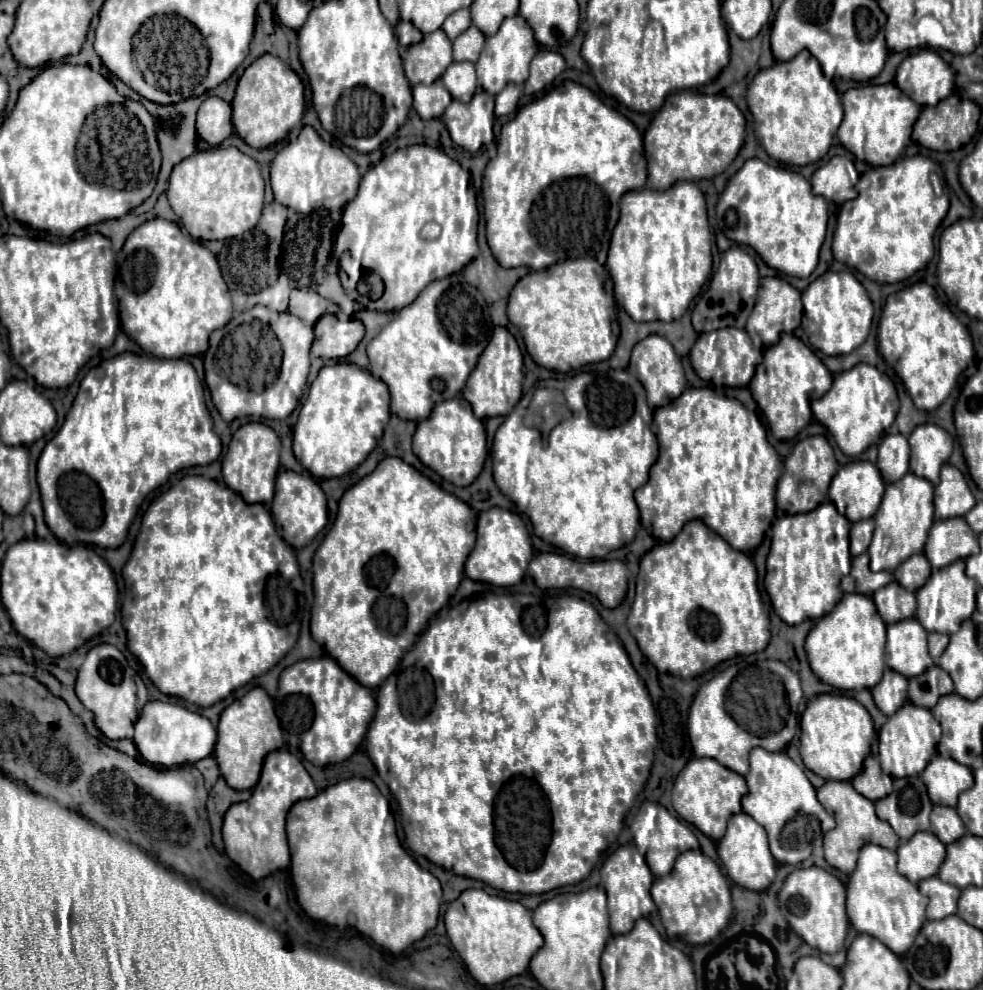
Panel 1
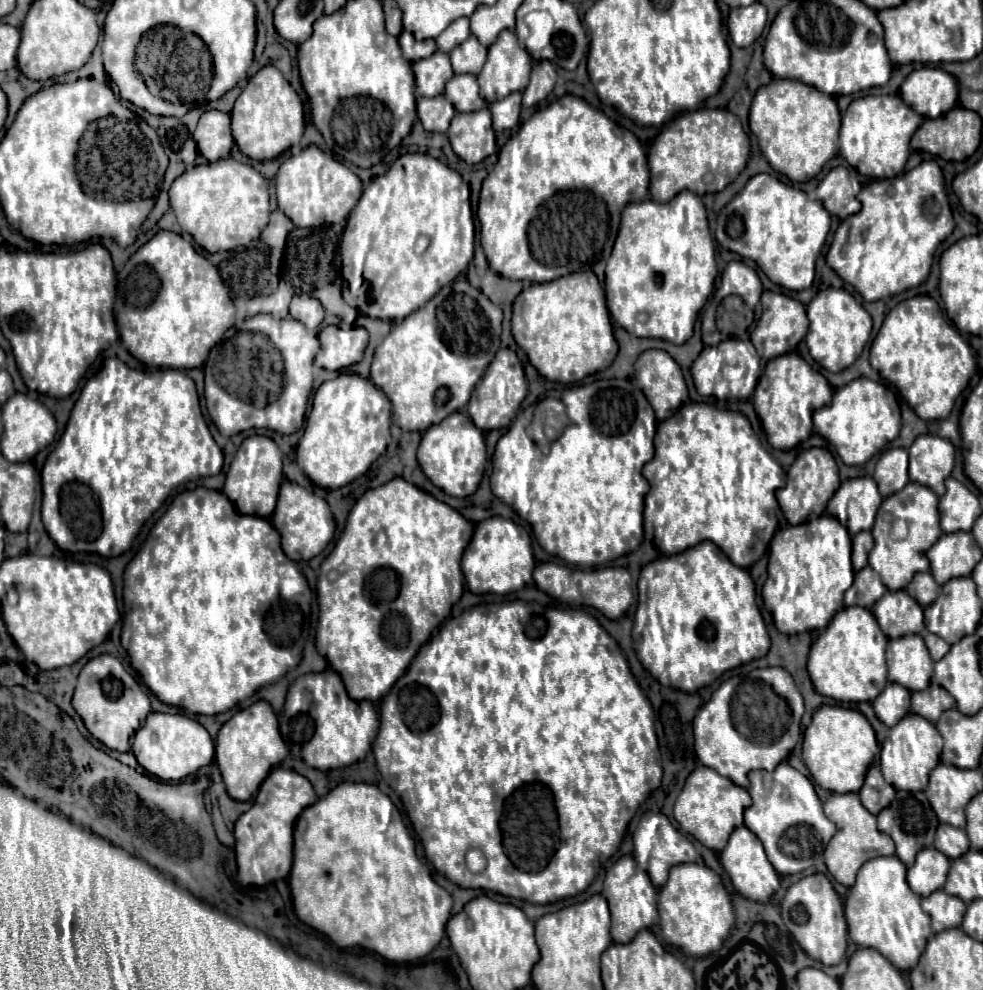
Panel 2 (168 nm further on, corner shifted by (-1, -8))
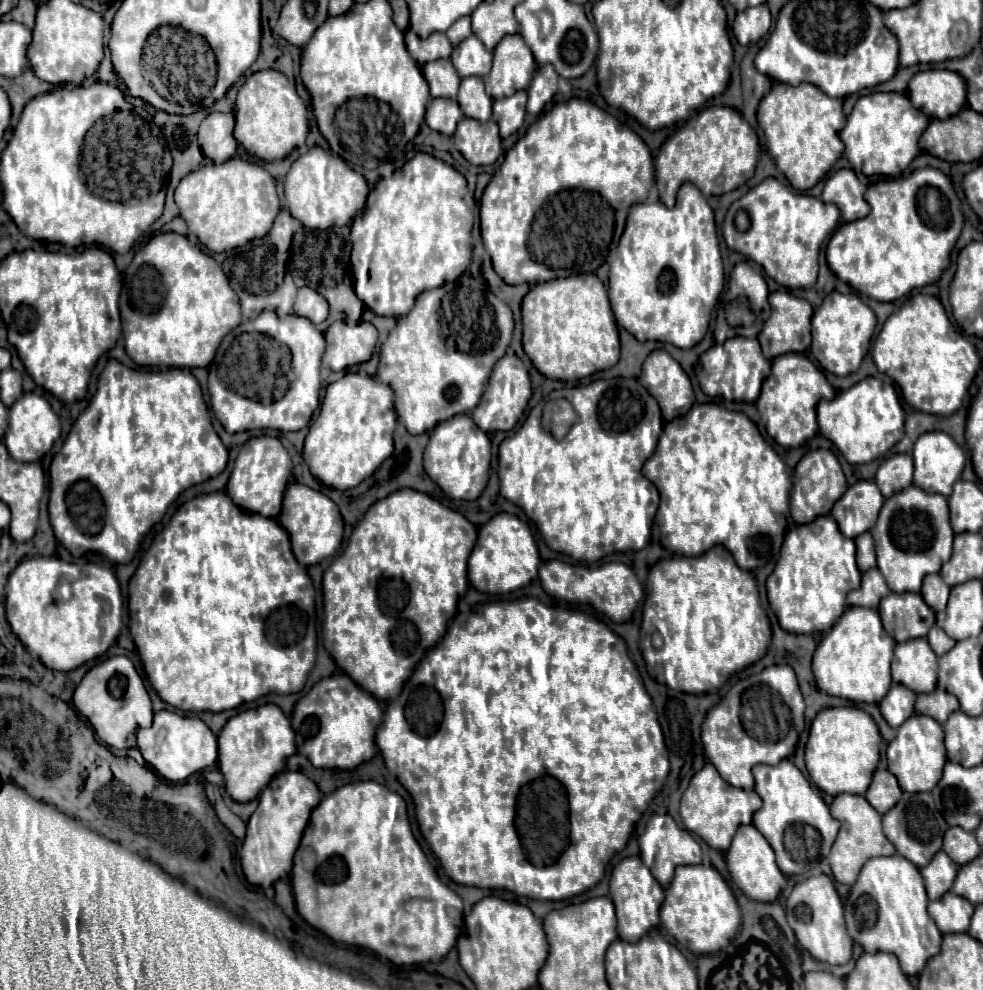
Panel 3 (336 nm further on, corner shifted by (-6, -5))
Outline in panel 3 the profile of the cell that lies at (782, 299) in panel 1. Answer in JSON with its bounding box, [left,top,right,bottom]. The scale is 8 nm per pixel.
[759,292,813,360]

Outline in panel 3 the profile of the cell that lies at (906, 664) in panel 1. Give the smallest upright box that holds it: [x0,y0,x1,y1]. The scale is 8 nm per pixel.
[891,638,937,694]

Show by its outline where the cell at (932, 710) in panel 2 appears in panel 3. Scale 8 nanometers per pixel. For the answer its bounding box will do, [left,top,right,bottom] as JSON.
[915,688,959,724]

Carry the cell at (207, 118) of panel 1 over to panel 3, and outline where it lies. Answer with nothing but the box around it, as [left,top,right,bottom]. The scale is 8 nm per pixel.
[199,112,237,164]

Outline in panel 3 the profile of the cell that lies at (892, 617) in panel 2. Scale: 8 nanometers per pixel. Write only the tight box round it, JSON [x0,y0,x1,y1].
[879,592,935,640]

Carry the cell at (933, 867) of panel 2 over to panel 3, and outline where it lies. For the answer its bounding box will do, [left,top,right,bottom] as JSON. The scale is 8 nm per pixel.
[921,850,959,900]

